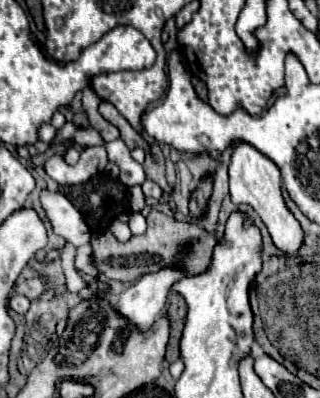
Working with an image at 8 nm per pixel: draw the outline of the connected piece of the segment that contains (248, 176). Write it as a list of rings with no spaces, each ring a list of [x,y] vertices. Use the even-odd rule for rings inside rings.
[[[237,144],[233,148],[233,156],[229,164],[229,194],[233,204],[249,204],[261,216],[261,220],[269,228],[275,246],[281,252],[295,254],[299,250],[299,246],[303,244],[303,230],[283,202],[279,170],[269,158],[261,156],[261,152],[257,152],[249,144]]]

